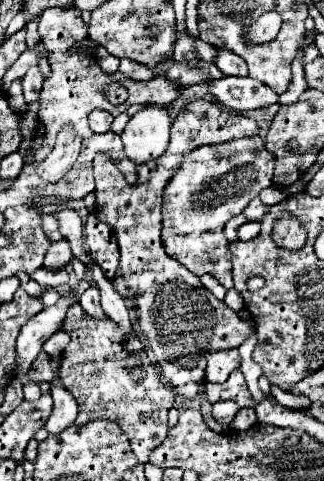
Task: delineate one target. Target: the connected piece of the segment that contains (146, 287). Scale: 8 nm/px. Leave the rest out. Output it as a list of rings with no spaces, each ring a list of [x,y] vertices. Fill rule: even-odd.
[[[193,100],[189,102],[175,118],[173,126],[171,126],[171,142],[167,146],[167,150],[163,152],[163,156],[153,160],[153,166],[137,166],[137,174],[139,174],[139,186],[129,186],[123,178],[123,174],[117,170],[115,162],[108,157],[106,153],[99,153],[93,160],[93,175],[95,179],[95,196],[96,207],[95,216],[101,222],[107,222],[109,226],[113,226],[115,236],[117,236],[117,244],[121,250],[121,278],[125,280],[127,288],[133,292],[133,304],[137,310],[137,324],[141,334],[147,340],[147,346],[155,352],[155,348],[171,348],[171,350],[197,350],[185,356],[169,356],[169,358],[161,358],[155,362],[155,366],[161,372],[161,378],[171,384],[173,390],[177,390],[179,396],[193,400],[197,396],[197,392],[203,388],[205,384],[205,376],[201,376],[205,372],[205,360],[203,354],[213,354],[219,350],[227,350],[227,348],[237,348],[239,344],[243,344],[243,340],[255,332],[255,326],[251,322],[245,322],[239,318],[237,312],[233,312],[231,308],[227,308],[225,302],[217,300],[199,280],[199,276],[195,276],[191,270],[183,268],[183,264],[179,264],[175,258],[167,256],[161,244],[161,196],[163,196],[163,188],[169,182],[169,178],[175,174],[175,170],[181,166],[185,154],[189,154],[191,150],[203,146],[203,144],[223,144],[235,138],[243,138],[243,136],[259,136],[259,124],[253,118],[247,118],[243,114],[233,114],[233,112],[225,112],[221,108],[219,102],[211,102],[211,100]]]

